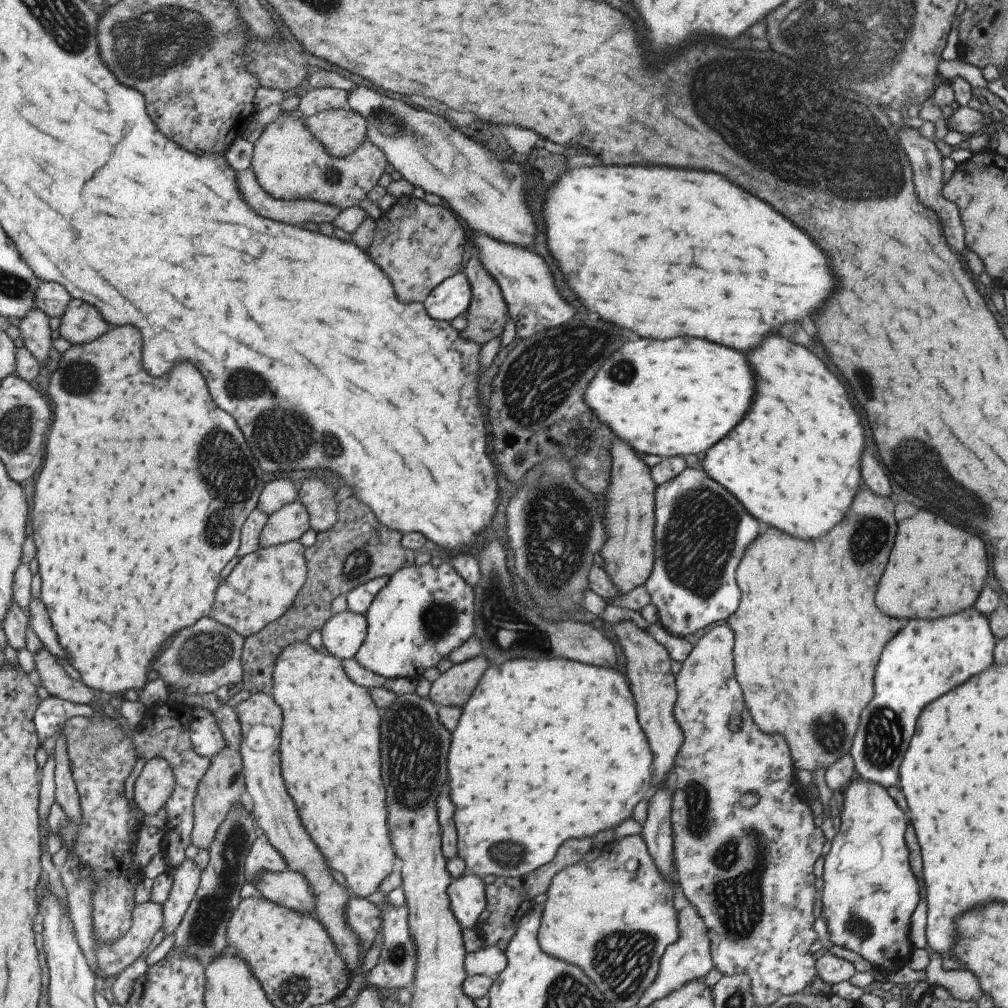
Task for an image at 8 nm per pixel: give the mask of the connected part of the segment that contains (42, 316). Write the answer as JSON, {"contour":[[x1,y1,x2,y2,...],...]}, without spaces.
{"contour":[[35,307,20,320,18,326,19,336,25,342,25,346,40,360,42,366,53,346,49,317,44,310]]}

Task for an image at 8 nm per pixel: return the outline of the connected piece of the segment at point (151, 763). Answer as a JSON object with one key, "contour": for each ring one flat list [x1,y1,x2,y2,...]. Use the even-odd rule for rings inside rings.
{"contour":[[146,760,133,784,133,802,145,813,155,814,172,793,174,776,167,760]]}

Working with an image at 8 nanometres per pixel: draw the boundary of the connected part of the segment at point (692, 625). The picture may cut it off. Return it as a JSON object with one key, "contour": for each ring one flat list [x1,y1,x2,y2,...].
{"contour":[[688,467,655,487,653,516,652,569,644,587,656,608,658,624,669,634,683,637,713,622,726,620,735,612,741,596,736,583,737,562,743,548,759,534,759,522,751,518,741,503,701,468]]}

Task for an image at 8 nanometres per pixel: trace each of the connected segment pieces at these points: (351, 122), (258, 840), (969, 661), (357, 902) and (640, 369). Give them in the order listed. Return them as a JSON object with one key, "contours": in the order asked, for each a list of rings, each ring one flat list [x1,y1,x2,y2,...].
{"contours":[[[347,107,319,112,303,120,332,157,347,156,366,139,365,119]],[[259,832,251,843,243,861,245,882,252,884,252,880,259,871,279,872,286,868,285,861,269,844,267,837]],[[973,608,935,620,909,620,887,642,875,664,873,696,862,708,850,746,855,775,880,784,885,790,895,786,897,768,921,708,969,676,985,670,993,660,993,644,995,638,989,632,985,616]],[[356,897,348,900,343,914,348,927,358,936,362,953,365,954,379,936,381,921,378,908,367,900]],[[695,338,627,340,595,371,583,402,601,424,639,454,701,454,741,420,753,394,745,358]]]}

